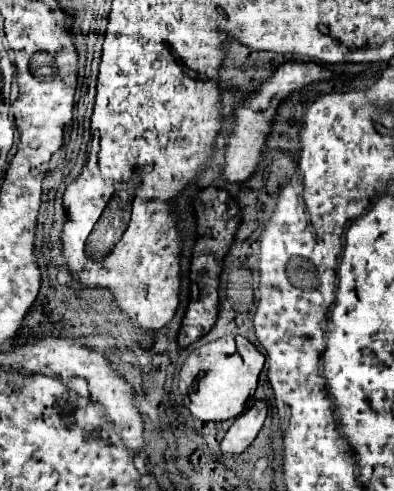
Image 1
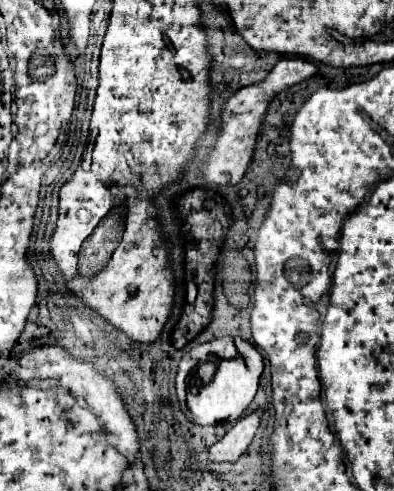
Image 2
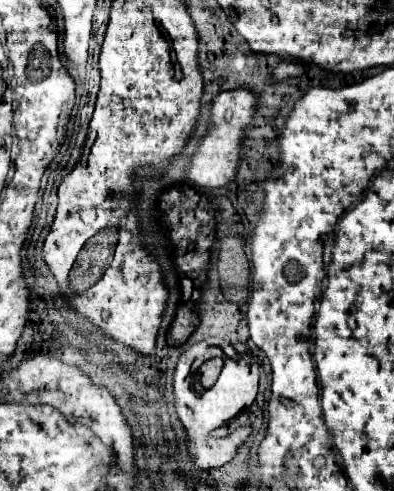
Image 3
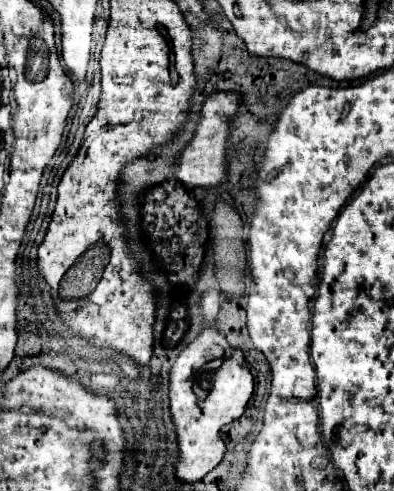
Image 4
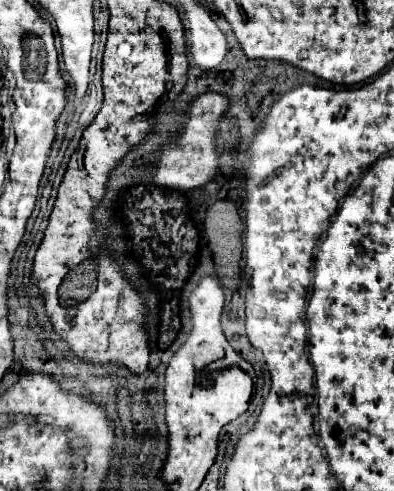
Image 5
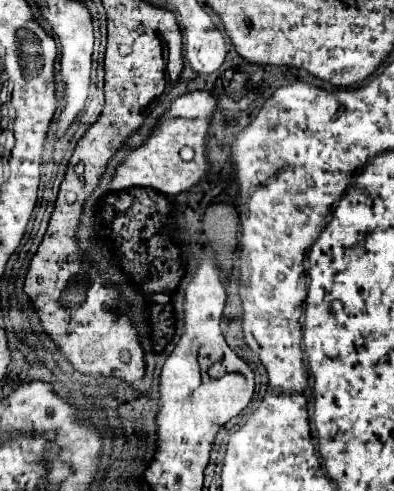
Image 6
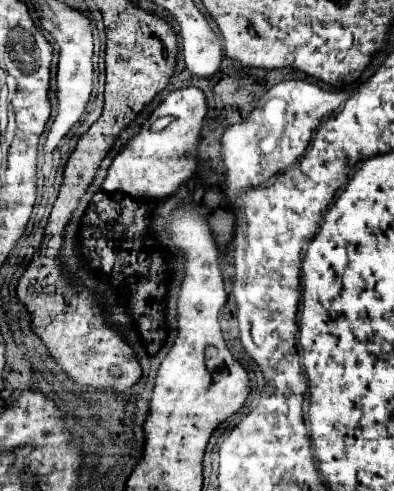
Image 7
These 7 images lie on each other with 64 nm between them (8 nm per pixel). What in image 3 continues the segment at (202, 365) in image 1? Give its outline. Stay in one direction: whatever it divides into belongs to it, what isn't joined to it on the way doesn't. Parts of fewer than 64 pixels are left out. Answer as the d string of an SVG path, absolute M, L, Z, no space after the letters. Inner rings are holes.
M188 352L182 354L182 358L176 366L176 372L174 372L174 394L176 394L174 404L176 404L176 414L188 436L188 452L190 452L192 464L196 468L200 468L200 470L220 468L228 460L232 460L232 456L236 454L236 448L240 446L240 440L238 442L220 440L210 434L216 428L220 428L222 424L228 424L230 420L234 420L244 408L248 408L254 402L256 392L258 392L258 382L254 382L254 378L250 374L250 362L246 360L246 356L238 356L238 358L224 358L224 370L222 370L220 378L216 380L216 384L212 388L204 390L202 396L196 396Z

